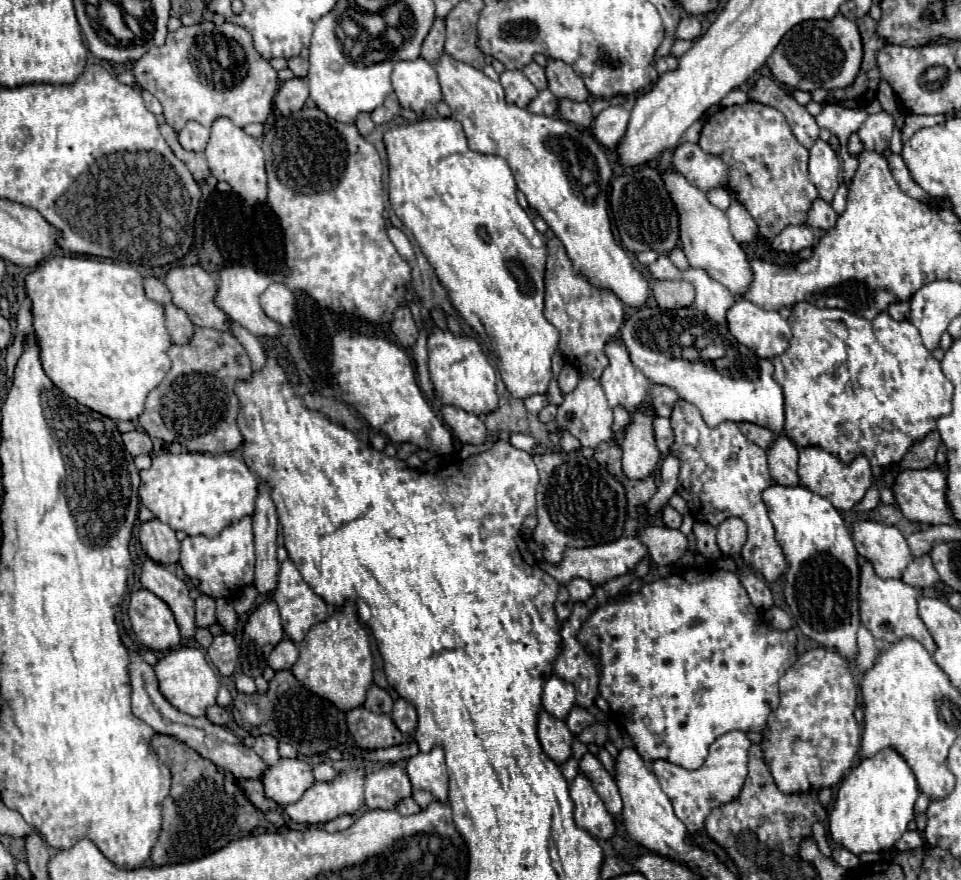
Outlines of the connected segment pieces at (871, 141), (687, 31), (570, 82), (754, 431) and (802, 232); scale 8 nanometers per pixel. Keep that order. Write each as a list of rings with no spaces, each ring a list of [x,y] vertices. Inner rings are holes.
[[[886,111],[870,115],[864,125],[858,129],[858,137],[864,145],[864,151],[886,153],[890,149],[892,137],[892,117]]]
[[[686,15],[682,17],[680,25],[678,25],[678,31],[676,31],[676,37],[678,39],[688,39],[688,41],[694,41],[702,35],[702,23],[696,15]]]
[[[548,59],[546,77],[548,77],[548,89],[558,99],[568,97],[572,101],[586,101],[588,95],[590,95],[584,87],[582,79],[578,77],[578,73],[570,65],[566,65],[564,61]]]
[[[740,423],[740,431],[756,445],[760,445],[762,449],[768,449],[768,445],[772,445],[772,441],[776,441],[776,433],[768,431],[760,425],[752,425],[752,423]]]
[[[790,225],[772,239],[772,247],[784,253],[798,253],[812,245],[814,245],[814,233],[810,231],[808,225]]]

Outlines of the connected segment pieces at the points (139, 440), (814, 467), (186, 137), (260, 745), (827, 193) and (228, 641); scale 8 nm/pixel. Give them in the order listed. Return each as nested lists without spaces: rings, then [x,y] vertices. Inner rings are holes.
[[[130,431],[130,433],[122,433],[122,441],[128,449],[128,453],[132,457],[138,455],[148,455],[152,451],[152,441],[144,431]]]
[[[806,447],[800,449],[800,463],[798,463],[798,475],[804,487],[808,487],[812,493],[820,495],[820,497],[828,497],[828,501],[838,509],[838,511],[848,511],[852,509],[858,501],[862,501],[862,497],[866,495],[866,491],[872,487],[874,477],[870,471],[870,463],[866,457],[856,457],[850,465],[840,463],[838,457],[818,449],[818,447]]]
[[[188,121],[178,133],[178,141],[186,151],[204,151],[208,137],[210,137],[210,131],[196,121]]]
[[[260,735],[256,737],[254,741],[254,747],[252,747],[258,757],[270,767],[270,765],[276,765],[280,761],[280,755],[278,755],[278,741],[272,737],[272,735]]]
[[[818,139],[810,147],[810,181],[816,185],[820,197],[832,203],[834,193],[840,187],[840,159],[834,149]]]
[[[228,633],[214,637],[212,645],[208,647],[208,657],[224,677],[230,677],[238,663],[238,649],[234,637]]]

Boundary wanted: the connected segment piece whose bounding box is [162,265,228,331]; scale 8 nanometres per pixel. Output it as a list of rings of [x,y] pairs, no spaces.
[[[200,265],[170,267],[162,281],[172,291],[172,303],[192,315],[194,325],[228,329],[226,313],[214,305],[216,281]]]

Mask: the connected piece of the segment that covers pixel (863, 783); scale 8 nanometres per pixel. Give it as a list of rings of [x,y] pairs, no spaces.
[[[886,747],[882,751],[878,751],[872,757],[864,757],[856,769],[852,769],[840,783],[838,793],[836,793],[836,801],[834,801],[834,809],[830,813],[830,821],[828,821],[828,829],[830,835],[836,843],[840,843],[842,847],[846,847],[852,853],[880,853],[880,851],[888,851],[908,829],[908,823],[914,819],[914,803],[918,799],[920,791],[918,791],[918,783],[916,777],[910,769],[910,765],[904,761],[904,757],[892,749]]]

